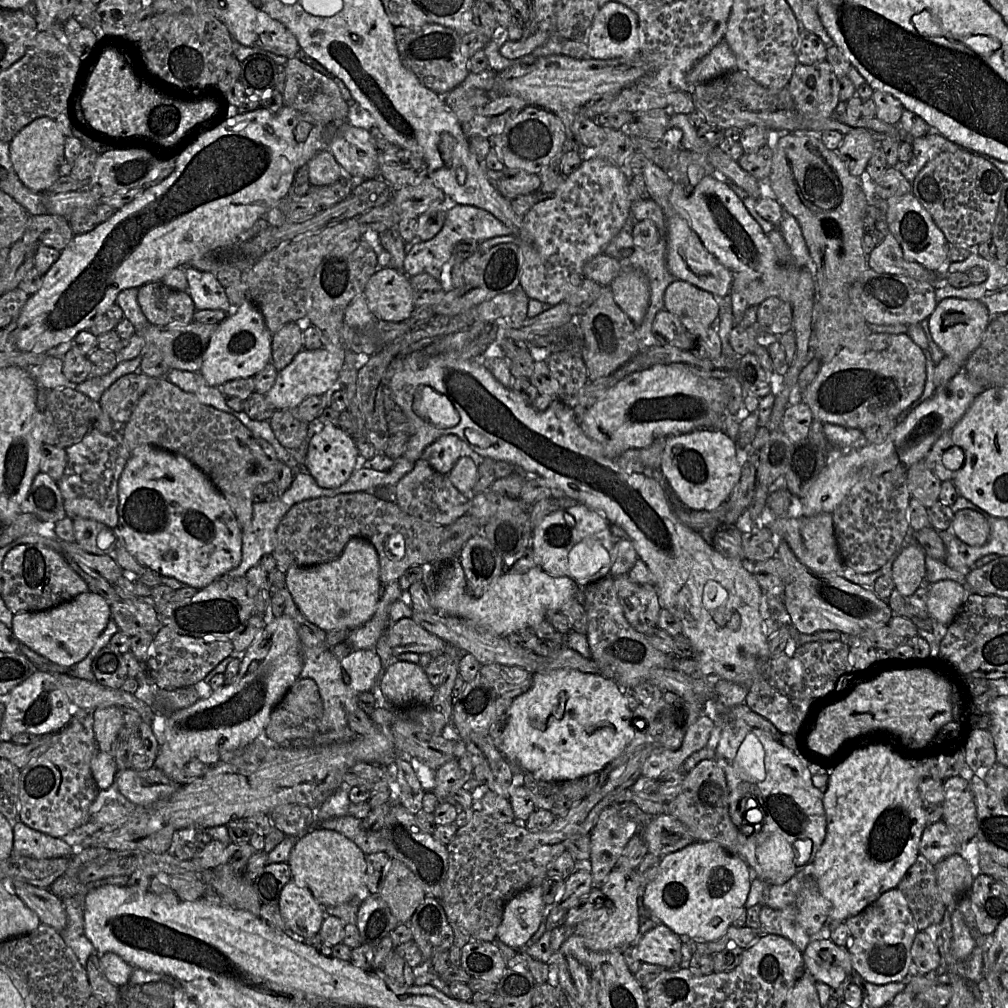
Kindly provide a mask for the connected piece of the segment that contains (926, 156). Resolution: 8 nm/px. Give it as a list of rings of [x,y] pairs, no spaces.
[[[938,133],[927,134],[912,140],[913,157],[907,163],[899,163],[898,167],[904,177],[913,184],[920,170],[933,158],[943,152],[954,152],[962,149]]]

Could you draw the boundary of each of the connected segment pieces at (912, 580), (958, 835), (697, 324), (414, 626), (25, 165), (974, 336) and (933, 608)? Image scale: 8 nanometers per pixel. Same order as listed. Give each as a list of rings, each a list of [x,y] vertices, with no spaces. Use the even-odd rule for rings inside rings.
[[[917,543],[903,546],[892,565],[895,588],[903,597],[911,596],[924,585],[926,553]]]
[[[955,776],[944,781],[943,819],[958,842],[974,838],[978,830],[976,804],[970,781]]]
[[[674,280],[665,290],[665,309],[678,317],[689,329],[704,329],[712,325],[719,313],[718,300],[684,280]]]
[[[403,618],[392,623],[387,630],[389,646],[393,655],[412,652],[423,654],[426,652],[445,653],[451,643],[429,633],[411,618]]]
[[[38,117],[23,127],[10,141],[9,152],[14,171],[28,189],[45,193],[62,175],[65,136],[55,119]]]
[[[946,298],[937,303],[928,323],[933,340],[944,354],[965,363],[981,344],[991,320],[987,307],[977,300]]]
[[[940,580],[929,585],[927,610],[929,616],[941,624],[949,625],[968,595],[967,585],[953,580]]]

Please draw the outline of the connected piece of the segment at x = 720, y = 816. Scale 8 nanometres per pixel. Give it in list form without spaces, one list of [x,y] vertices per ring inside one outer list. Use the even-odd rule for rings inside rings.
[[[715,759],[699,762],[684,779],[681,792],[668,803],[668,814],[681,821],[696,841],[713,841],[740,855],[741,843],[754,832],[751,824],[737,827],[729,815],[729,789],[724,770]]]

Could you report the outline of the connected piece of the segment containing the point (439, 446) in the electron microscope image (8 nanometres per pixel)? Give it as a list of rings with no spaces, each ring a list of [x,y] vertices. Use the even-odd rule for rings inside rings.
[[[443,435],[424,450],[422,459],[428,461],[435,471],[449,475],[461,457],[463,444],[465,443],[456,435]]]

